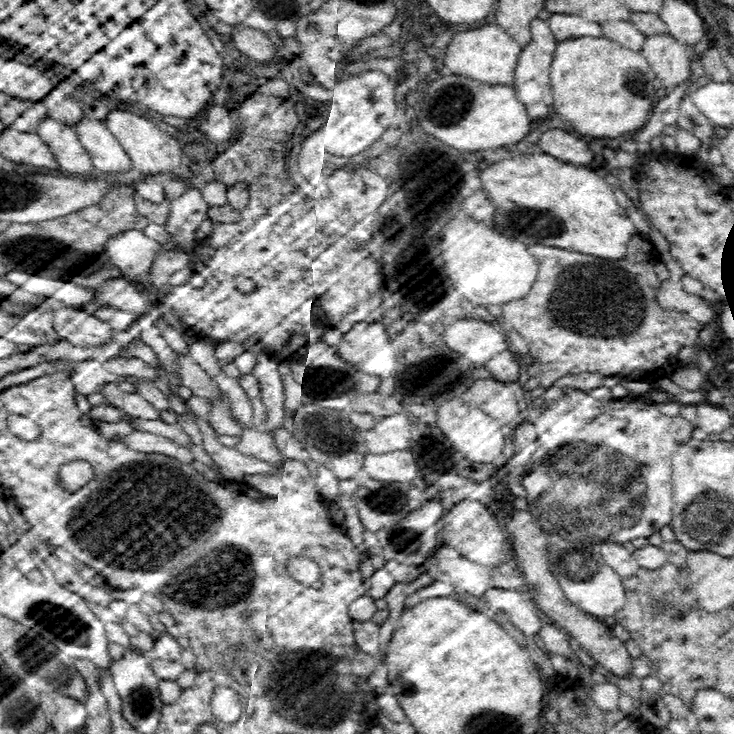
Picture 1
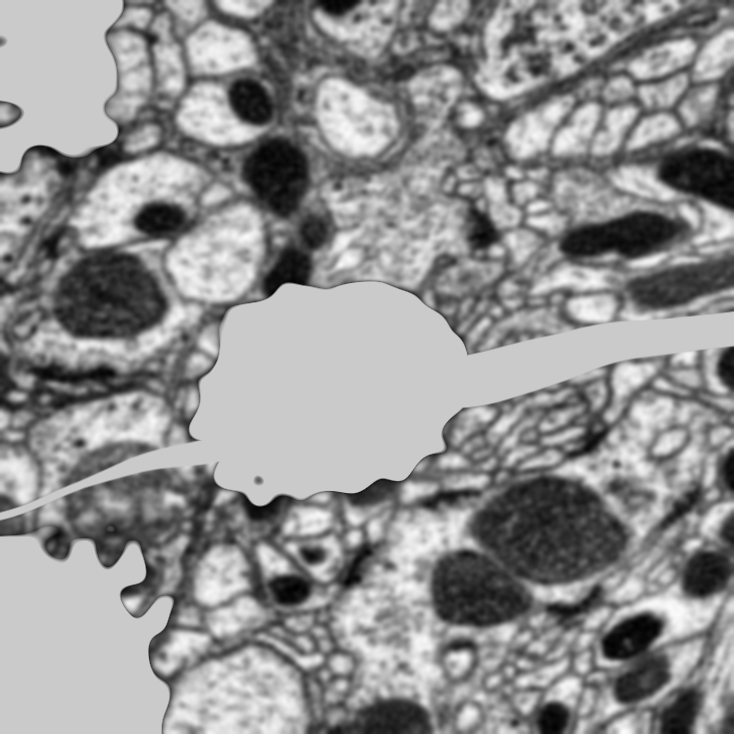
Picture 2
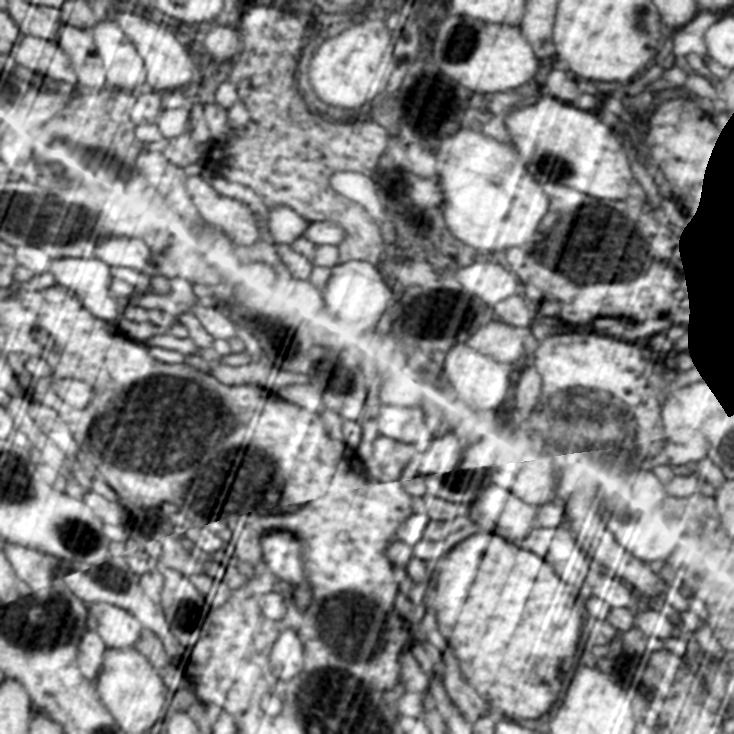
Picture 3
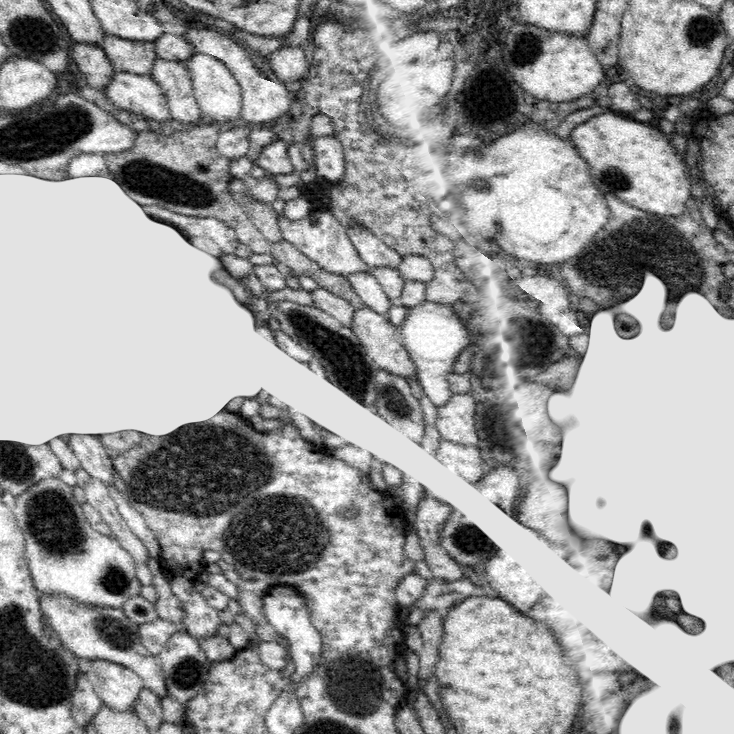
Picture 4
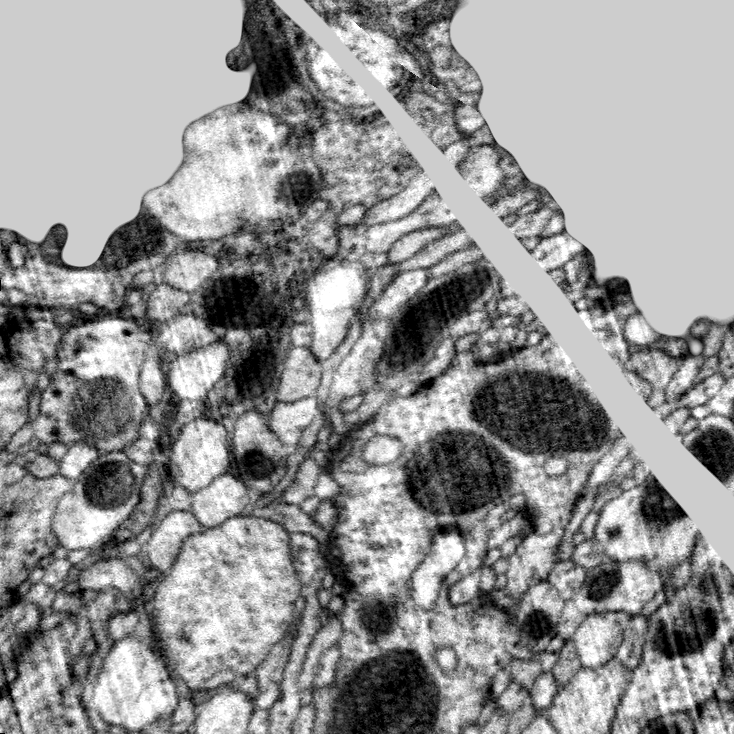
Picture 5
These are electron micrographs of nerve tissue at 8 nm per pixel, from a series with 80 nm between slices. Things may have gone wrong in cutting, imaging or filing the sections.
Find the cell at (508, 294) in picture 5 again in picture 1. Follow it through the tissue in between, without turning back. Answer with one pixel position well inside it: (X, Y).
(82, 330)

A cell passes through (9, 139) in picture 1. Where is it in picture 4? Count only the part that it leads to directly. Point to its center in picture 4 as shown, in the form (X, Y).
(139, 95)

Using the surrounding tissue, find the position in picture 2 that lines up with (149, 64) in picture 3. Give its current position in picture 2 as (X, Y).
(543, 143)

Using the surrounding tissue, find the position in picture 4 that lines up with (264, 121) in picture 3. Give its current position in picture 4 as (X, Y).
(356, 152)

